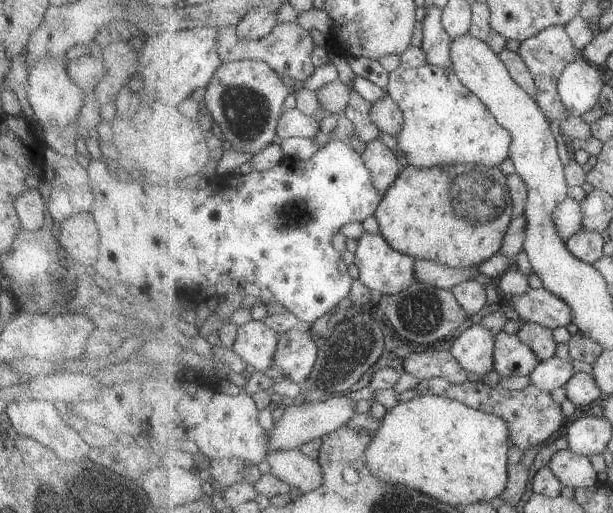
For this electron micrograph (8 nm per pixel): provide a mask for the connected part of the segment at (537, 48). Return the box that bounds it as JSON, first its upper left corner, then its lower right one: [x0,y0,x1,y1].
[517,25,593,139]

